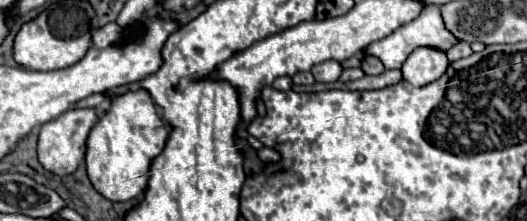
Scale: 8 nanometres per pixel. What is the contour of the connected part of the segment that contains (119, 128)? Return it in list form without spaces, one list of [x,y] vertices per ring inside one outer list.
[[[145,90],[123,94],[111,102],[109,112],[97,120],[87,140],[87,174],[99,194],[113,202],[127,202],[145,194],[151,162],[163,152],[169,138],[163,124]]]

